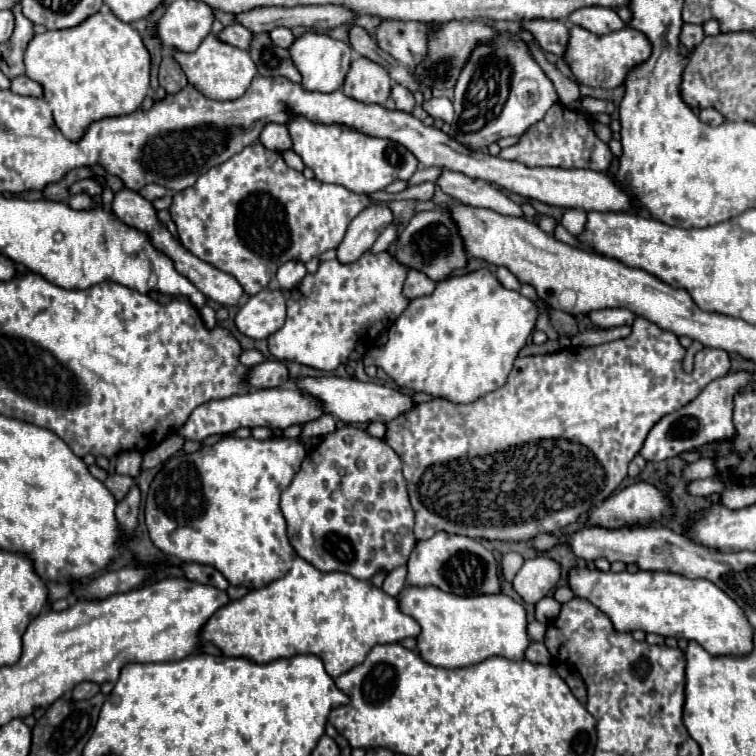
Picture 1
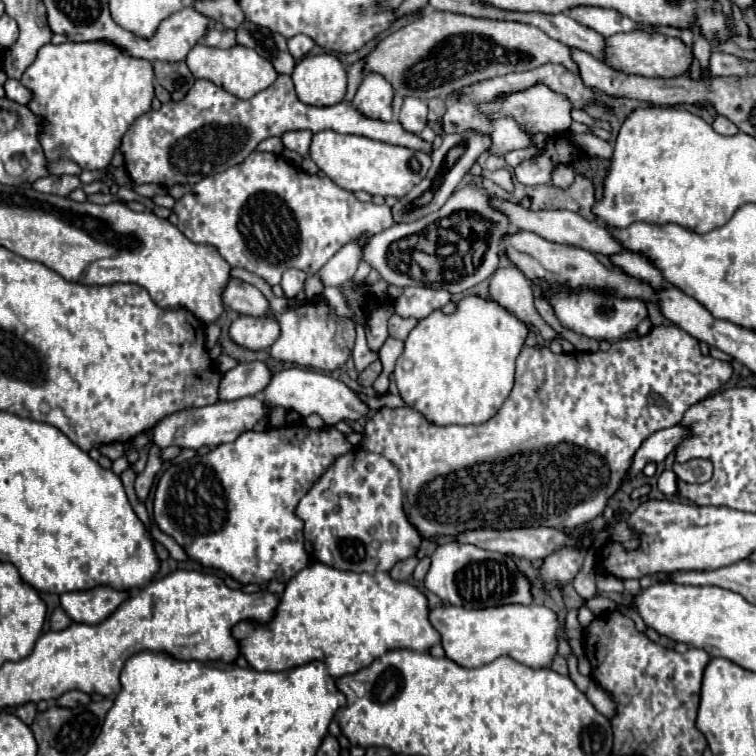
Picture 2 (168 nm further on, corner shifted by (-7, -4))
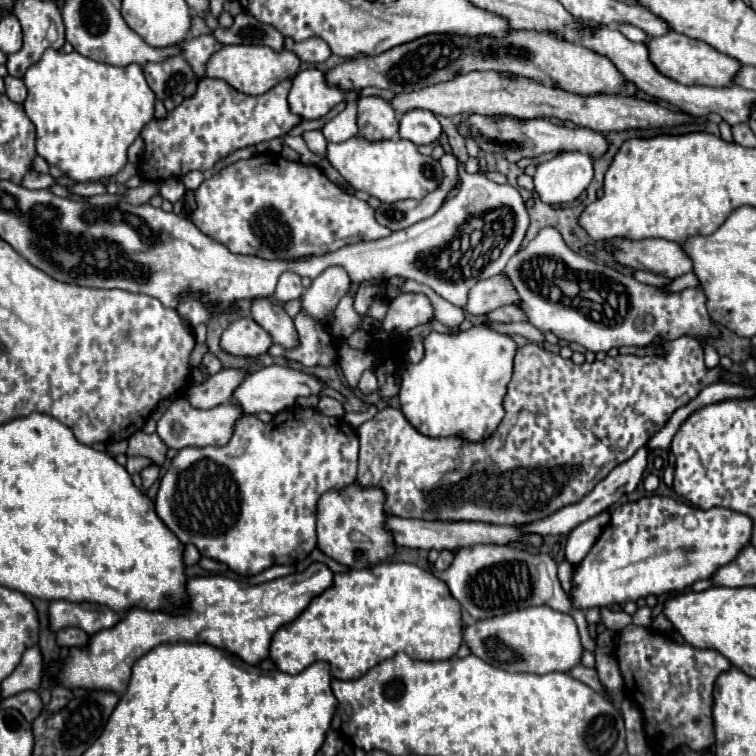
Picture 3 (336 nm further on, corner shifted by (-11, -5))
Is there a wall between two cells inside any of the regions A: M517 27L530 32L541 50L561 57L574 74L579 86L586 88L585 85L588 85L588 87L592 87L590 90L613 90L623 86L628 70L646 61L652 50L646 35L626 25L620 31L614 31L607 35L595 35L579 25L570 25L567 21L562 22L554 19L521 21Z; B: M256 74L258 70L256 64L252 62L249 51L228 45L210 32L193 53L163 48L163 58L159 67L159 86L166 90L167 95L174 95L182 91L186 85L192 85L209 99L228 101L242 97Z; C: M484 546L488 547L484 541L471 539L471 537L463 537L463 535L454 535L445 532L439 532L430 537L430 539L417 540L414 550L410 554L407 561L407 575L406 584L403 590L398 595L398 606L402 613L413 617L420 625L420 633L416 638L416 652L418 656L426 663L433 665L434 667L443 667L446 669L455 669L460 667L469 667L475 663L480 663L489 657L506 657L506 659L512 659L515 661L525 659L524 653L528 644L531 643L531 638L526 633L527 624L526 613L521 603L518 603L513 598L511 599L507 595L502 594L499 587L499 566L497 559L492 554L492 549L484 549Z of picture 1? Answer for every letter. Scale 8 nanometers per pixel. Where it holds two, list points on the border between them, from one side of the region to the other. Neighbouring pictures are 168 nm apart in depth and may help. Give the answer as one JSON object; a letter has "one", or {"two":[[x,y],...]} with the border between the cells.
{"A":{"two":[[570,25],[568,27],[566,46],[561,56]]},"B":{"two":[[173,51],[171,57],[181,69],[189,84]]},"C":{"two":[[407,586],[410,584],[418,586],[433,585],[446,592],[460,595],[499,592]]}}

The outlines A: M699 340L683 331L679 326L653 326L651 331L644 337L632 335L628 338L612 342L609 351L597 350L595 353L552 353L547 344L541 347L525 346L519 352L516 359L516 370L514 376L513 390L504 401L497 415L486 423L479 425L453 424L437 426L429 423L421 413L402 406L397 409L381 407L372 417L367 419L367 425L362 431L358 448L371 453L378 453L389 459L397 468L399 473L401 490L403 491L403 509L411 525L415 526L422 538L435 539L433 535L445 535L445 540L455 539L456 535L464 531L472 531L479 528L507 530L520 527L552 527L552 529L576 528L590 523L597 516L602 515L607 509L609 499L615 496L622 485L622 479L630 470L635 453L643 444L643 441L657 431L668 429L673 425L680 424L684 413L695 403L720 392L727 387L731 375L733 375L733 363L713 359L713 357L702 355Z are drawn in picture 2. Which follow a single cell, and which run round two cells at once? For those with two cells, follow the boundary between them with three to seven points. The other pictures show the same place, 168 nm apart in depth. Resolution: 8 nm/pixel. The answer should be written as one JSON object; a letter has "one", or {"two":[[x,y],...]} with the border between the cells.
{"A":"one"}

